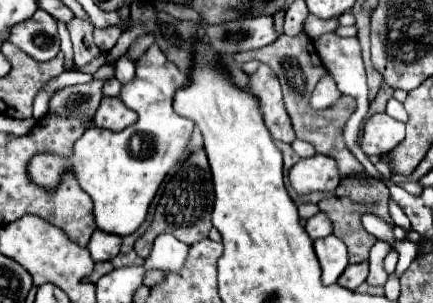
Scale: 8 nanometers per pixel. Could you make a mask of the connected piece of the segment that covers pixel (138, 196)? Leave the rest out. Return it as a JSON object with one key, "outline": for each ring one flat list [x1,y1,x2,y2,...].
{"outline":[[151,45,139,59,139,63,135,63,135,67,135,79,123,85,119,95,139,115,135,125,119,133,89,127,77,139,71,161,47,153,33,157,29,163,31,181,45,189,55,189,55,183,61,173,73,169,81,189,87,191,93,199,97,227,101,231,115,233,121,237,135,233,143,225,159,185,169,175,169,171,177,169,185,161,185,149,193,133,193,123,189,119,179,117,171,107,175,89,187,81,185,75,177,69,177,65,167,61,167,57,157,45]]}

